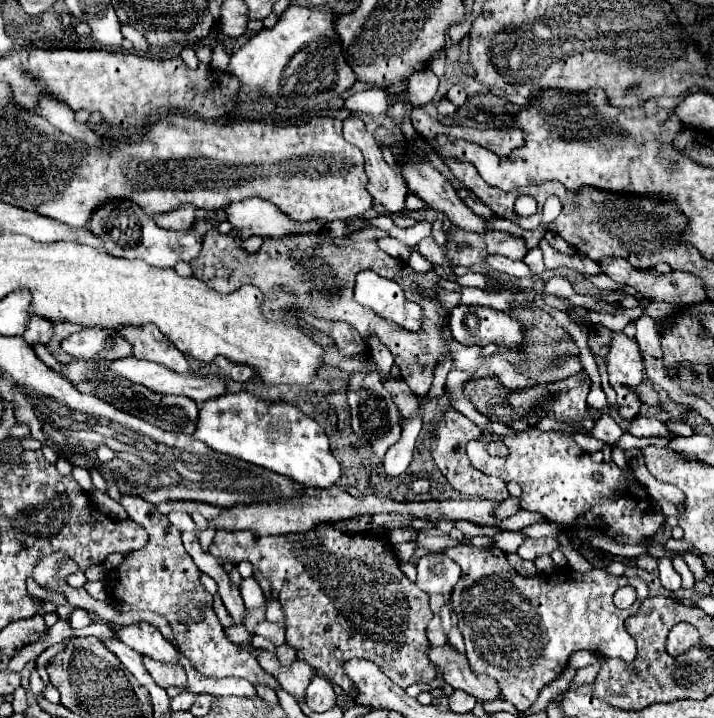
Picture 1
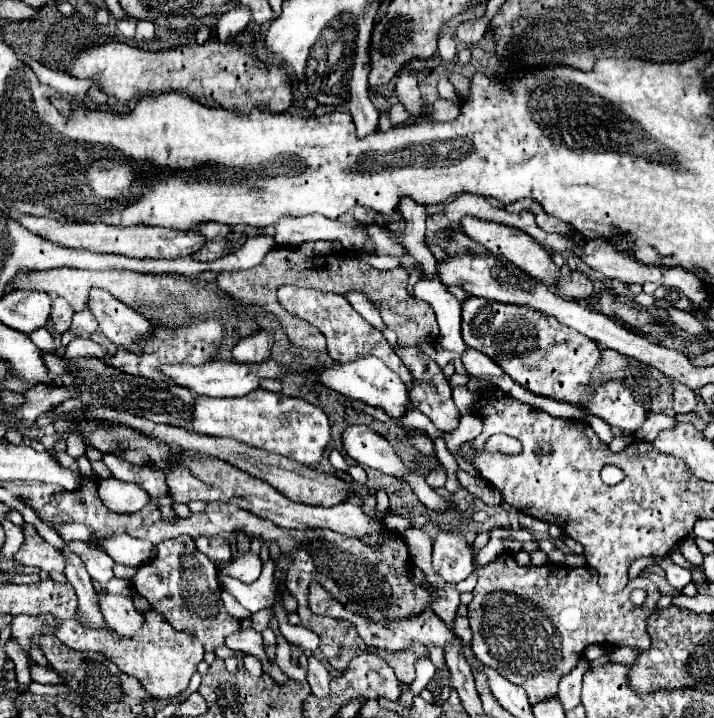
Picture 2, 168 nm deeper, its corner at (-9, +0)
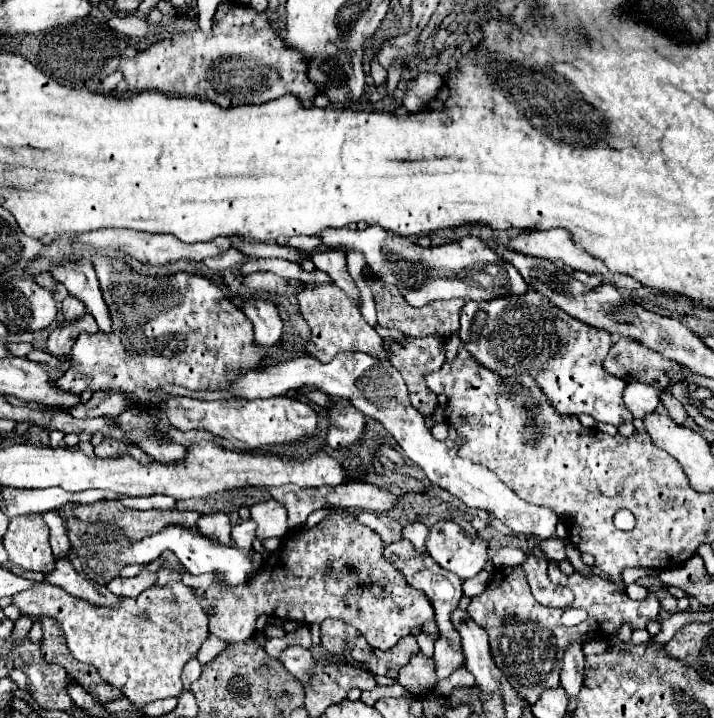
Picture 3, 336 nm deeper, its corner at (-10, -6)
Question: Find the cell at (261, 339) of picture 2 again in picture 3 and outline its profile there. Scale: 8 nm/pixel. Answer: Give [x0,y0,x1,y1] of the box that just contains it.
[243,300,283,346]

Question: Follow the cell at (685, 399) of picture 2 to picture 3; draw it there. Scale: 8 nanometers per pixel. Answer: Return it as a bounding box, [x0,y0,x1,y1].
[660,391,688,424]

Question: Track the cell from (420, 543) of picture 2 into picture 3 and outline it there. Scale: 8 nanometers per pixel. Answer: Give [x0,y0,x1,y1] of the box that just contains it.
[403,522,429,550]

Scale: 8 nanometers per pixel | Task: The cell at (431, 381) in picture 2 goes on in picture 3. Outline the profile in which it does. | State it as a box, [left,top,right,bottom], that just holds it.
[383,336,445,416]

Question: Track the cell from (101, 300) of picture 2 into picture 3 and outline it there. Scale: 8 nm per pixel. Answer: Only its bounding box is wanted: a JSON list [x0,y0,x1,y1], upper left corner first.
[49,258,111,334]

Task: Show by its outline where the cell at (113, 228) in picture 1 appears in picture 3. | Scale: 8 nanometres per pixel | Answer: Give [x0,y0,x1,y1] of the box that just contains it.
[203,248,245,272]

